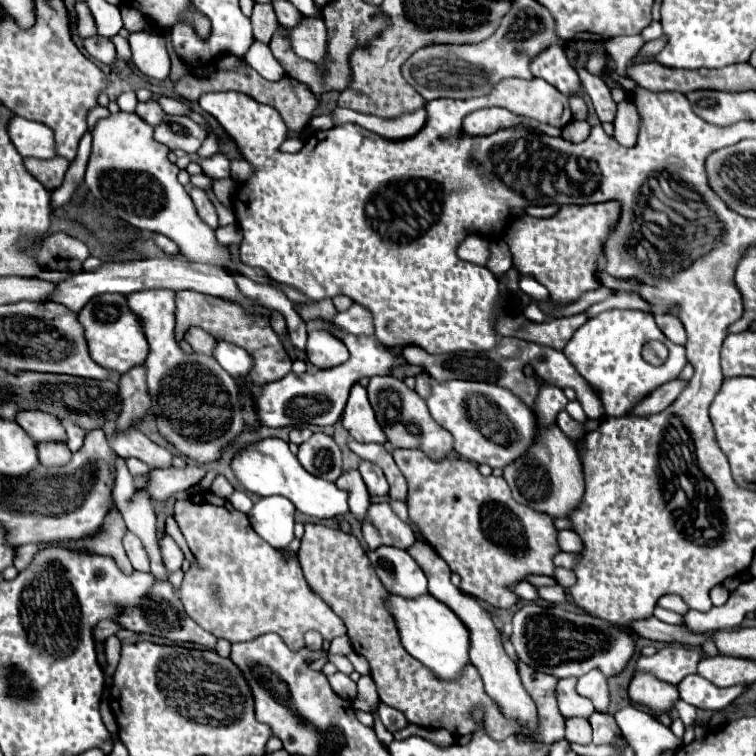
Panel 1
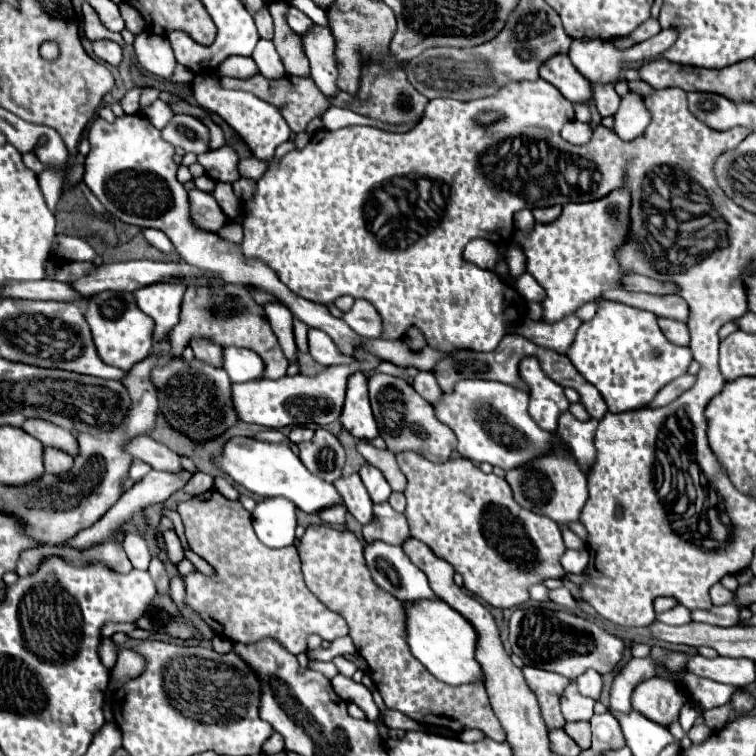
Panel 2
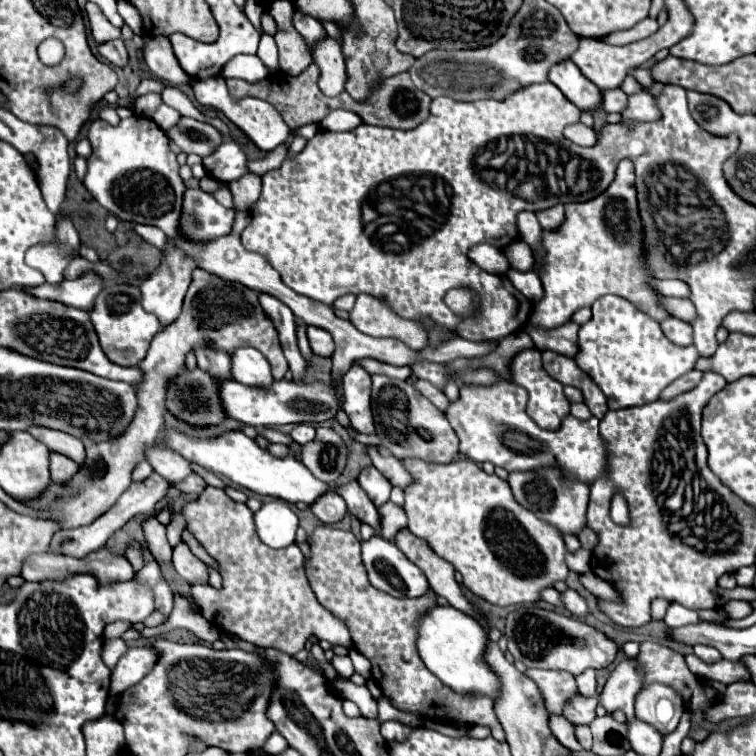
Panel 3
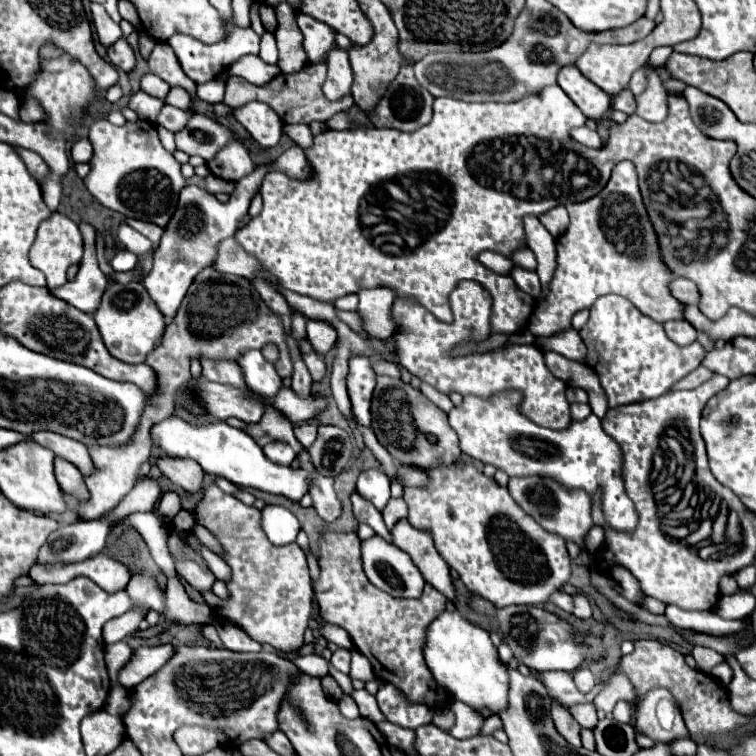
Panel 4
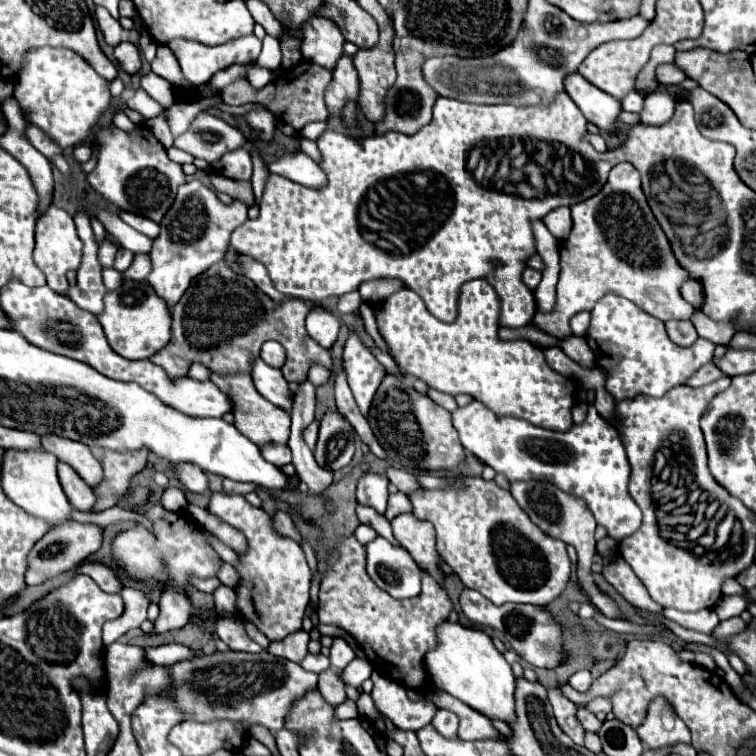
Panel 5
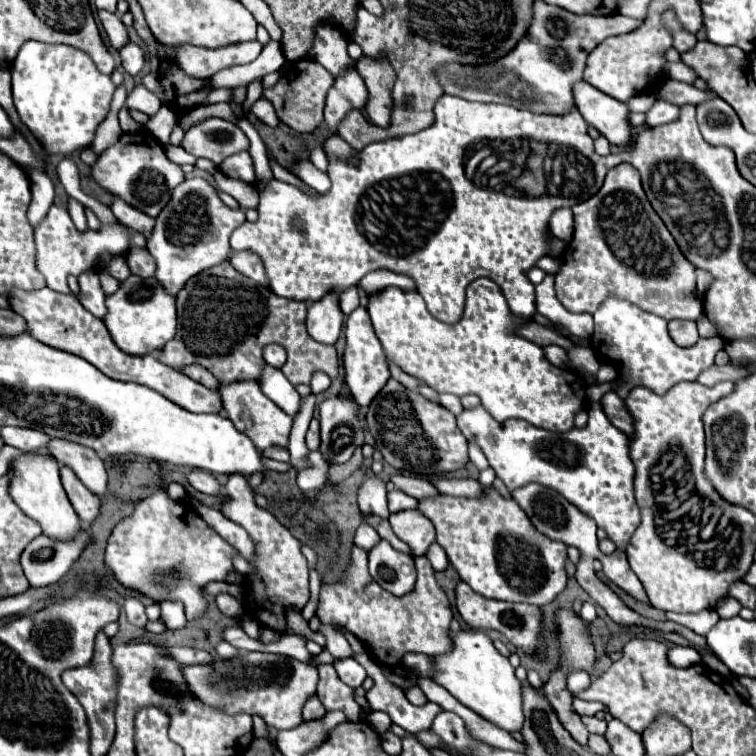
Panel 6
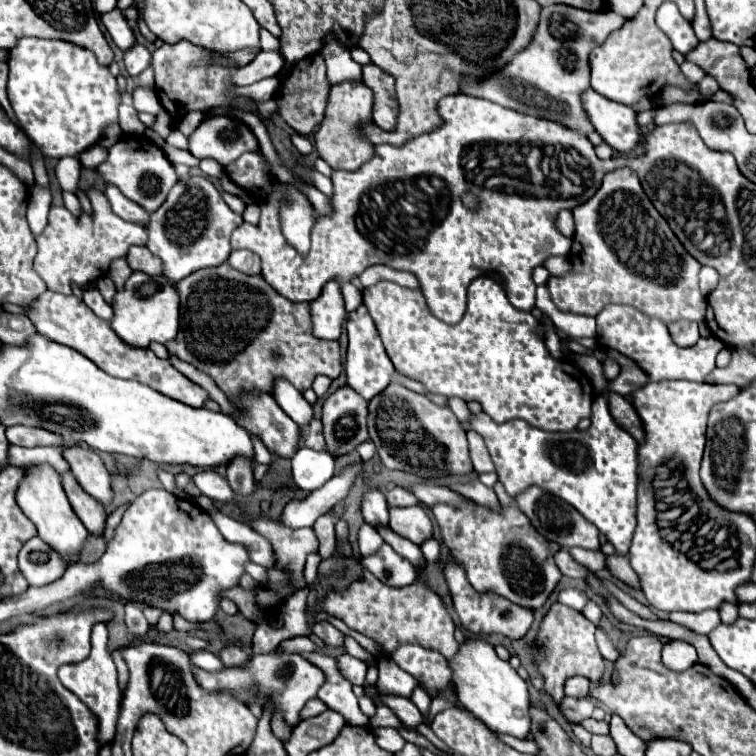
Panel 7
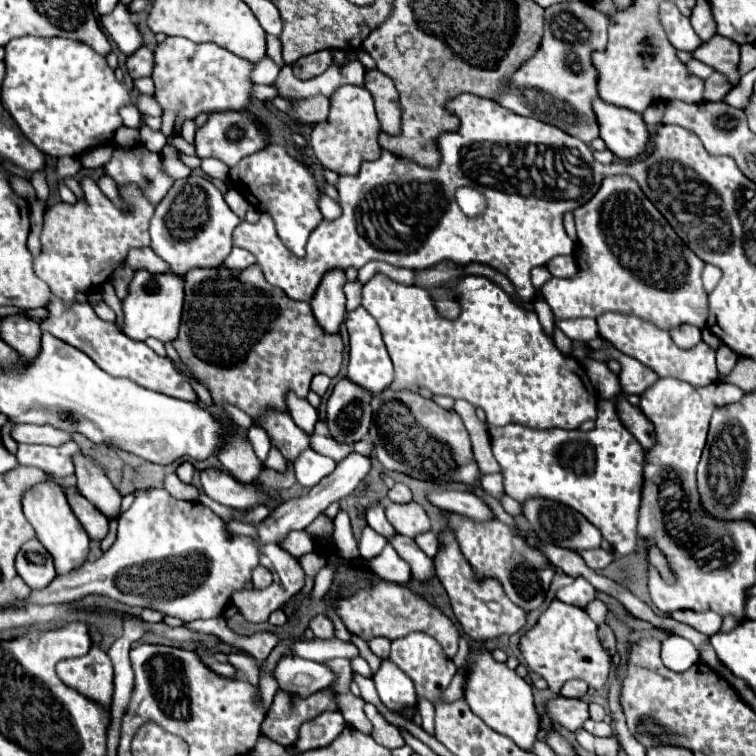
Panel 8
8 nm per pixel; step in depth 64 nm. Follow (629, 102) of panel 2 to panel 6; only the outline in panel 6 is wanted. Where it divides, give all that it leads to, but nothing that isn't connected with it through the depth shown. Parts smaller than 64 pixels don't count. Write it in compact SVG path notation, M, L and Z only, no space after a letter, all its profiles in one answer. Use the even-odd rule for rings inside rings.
M657 99L652 110L646 113L646 124L649 126L668 124L668 122L674 122L678 116L680 116L679 106Z

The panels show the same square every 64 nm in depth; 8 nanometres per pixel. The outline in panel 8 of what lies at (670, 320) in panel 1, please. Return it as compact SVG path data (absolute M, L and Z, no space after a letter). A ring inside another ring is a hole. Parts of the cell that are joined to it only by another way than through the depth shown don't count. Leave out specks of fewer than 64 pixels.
M690 324L672 328L670 336L672 336L672 340L674 340L674 344L678 348L694 348L702 340L700 338L700 330L696 326L690 326Z

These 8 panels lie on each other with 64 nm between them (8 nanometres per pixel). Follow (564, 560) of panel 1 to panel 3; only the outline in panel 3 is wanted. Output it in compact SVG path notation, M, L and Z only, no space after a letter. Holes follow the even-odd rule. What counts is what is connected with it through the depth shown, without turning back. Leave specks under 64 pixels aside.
M580 548L578 552L568 552L566 554L566 564L570 570L576 570L580 574L588 572L590 570L590 552Z

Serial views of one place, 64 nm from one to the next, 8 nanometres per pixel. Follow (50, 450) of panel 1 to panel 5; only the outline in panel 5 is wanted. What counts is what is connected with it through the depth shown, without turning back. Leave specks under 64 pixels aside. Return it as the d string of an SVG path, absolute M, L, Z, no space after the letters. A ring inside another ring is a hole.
M58 464L58 478L60 484L70 500L70 504L80 510L80 512L94 512L94 502L96 502L96 494L94 490L74 472L72 466L66 464Z

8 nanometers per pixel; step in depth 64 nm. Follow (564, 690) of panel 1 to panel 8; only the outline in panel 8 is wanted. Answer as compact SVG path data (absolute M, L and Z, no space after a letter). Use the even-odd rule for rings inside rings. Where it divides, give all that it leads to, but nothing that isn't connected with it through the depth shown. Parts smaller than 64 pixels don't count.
M588 720L588 722L584 724L584 730L588 730L588 732L594 734L594 736L612 736L612 728L610 728L610 724L606 724L606 722Z

